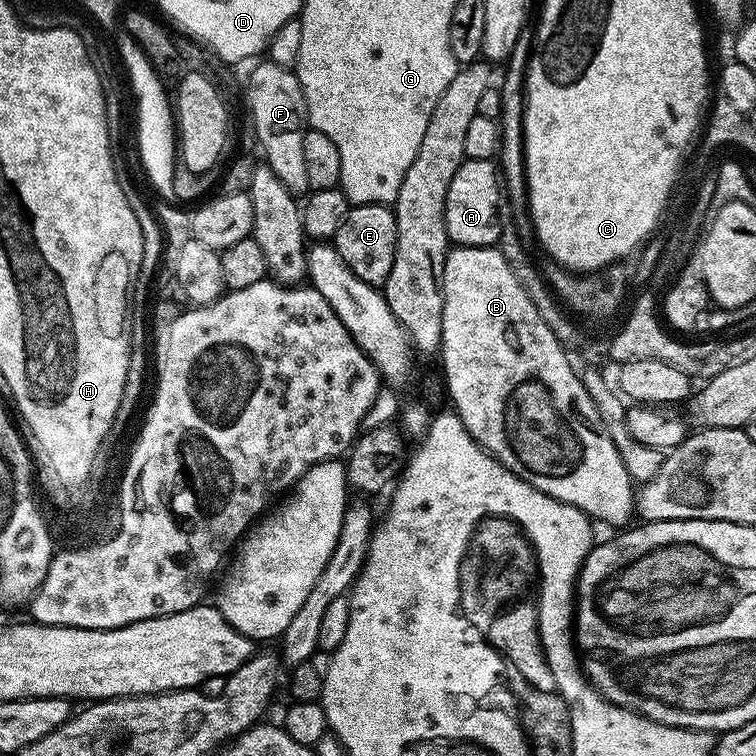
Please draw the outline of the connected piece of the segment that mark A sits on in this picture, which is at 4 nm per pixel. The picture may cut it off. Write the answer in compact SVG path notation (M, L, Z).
M465 159L454 174L450 190L446 190L446 230L453 245L465 248L486 248L495 245L500 238L502 207L502 180L498 168L490 160Z

